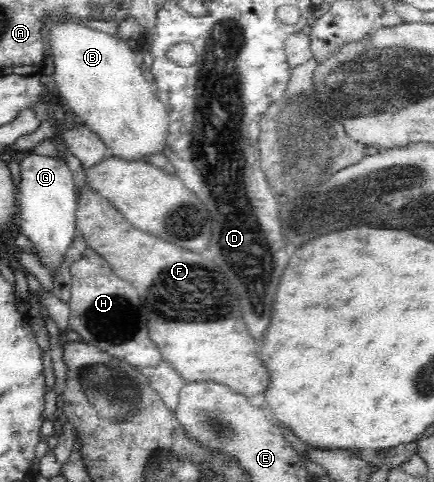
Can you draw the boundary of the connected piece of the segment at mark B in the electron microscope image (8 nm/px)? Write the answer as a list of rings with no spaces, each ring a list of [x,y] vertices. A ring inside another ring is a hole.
[[[77,22],[55,26],[49,39],[59,97],[99,136],[111,155],[147,164],[155,155],[166,155],[169,107],[158,98],[156,86],[145,80],[143,66],[135,63],[135,52],[123,41]]]

